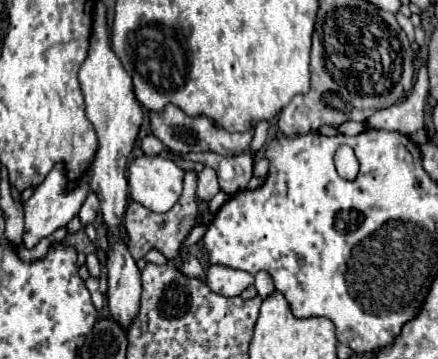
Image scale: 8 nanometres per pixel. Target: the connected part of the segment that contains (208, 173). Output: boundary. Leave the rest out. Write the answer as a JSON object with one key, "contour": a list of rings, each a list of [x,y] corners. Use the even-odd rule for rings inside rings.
{"contour":[[[205,167],[199,173],[199,187],[197,187],[197,197],[201,201],[211,201],[219,193],[219,183],[217,183],[217,173],[211,167]]]}

